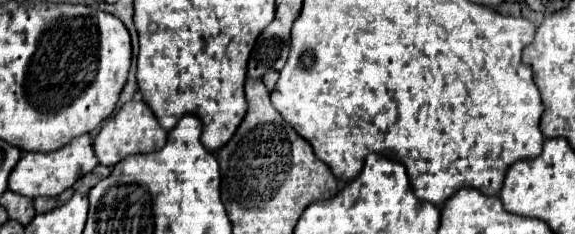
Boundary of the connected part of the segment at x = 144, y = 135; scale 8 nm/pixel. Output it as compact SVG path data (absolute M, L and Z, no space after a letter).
M129 101L103 125L103 129L99 131L99 135L93 141L93 149L95 149L95 155L99 157L101 165L113 167L127 155L159 151L165 145L165 141L167 141L167 131L161 129L157 117L149 109L149 105L145 101Z

